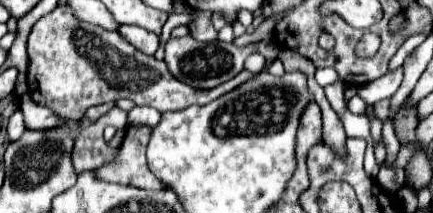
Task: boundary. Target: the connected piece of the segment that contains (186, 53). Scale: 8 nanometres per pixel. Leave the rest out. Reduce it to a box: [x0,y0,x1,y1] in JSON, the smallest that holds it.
[164,37,280,89]

